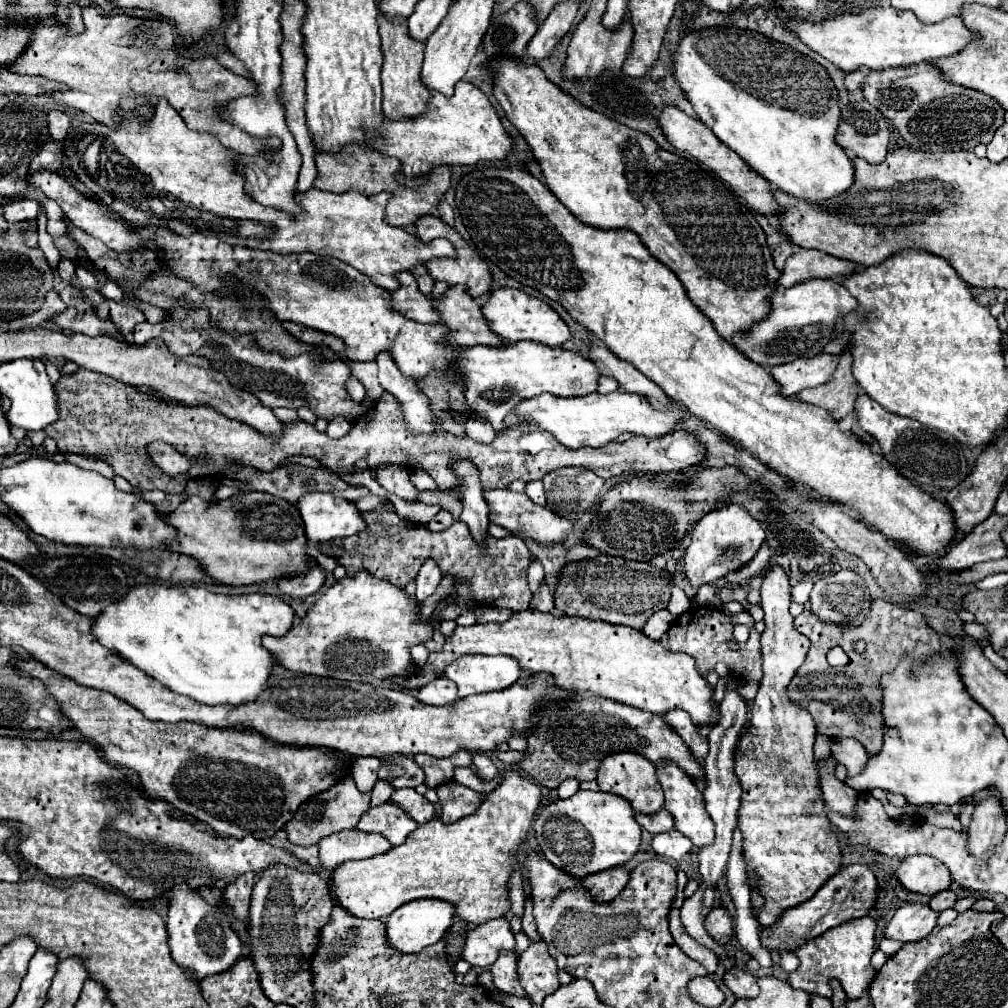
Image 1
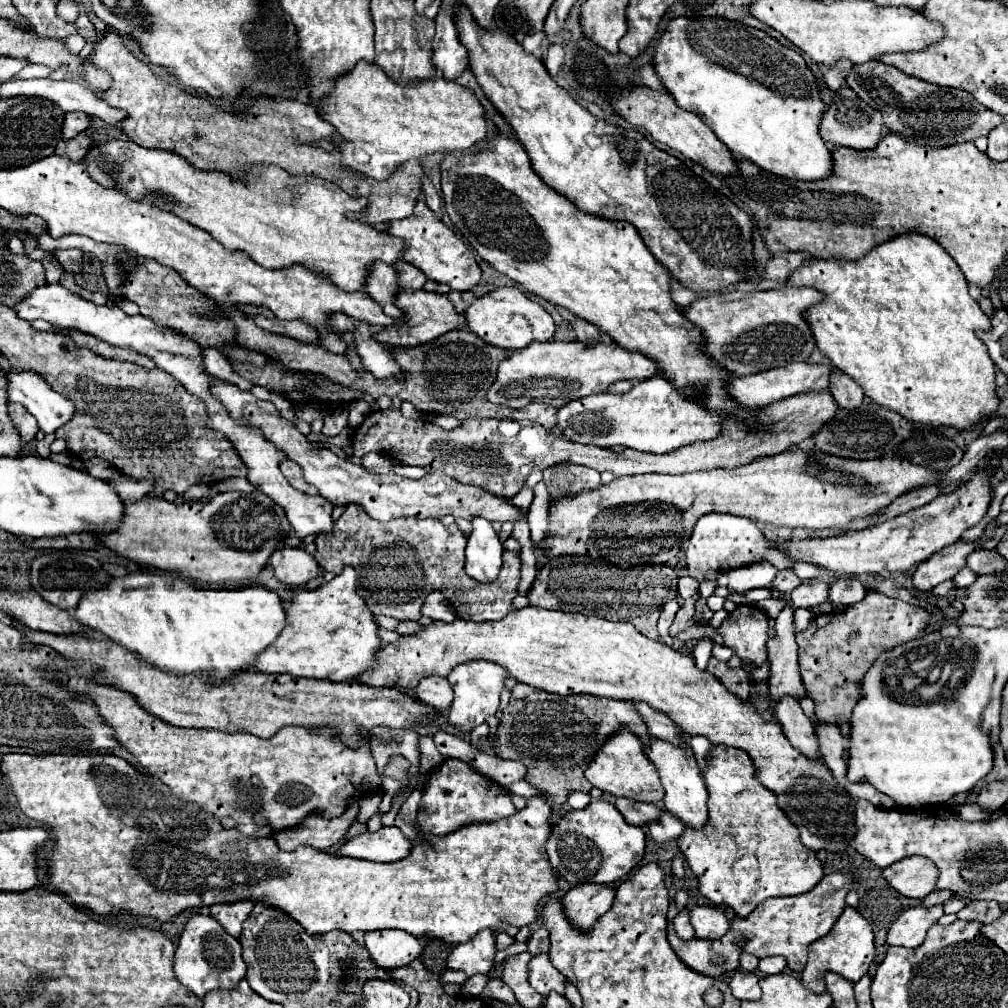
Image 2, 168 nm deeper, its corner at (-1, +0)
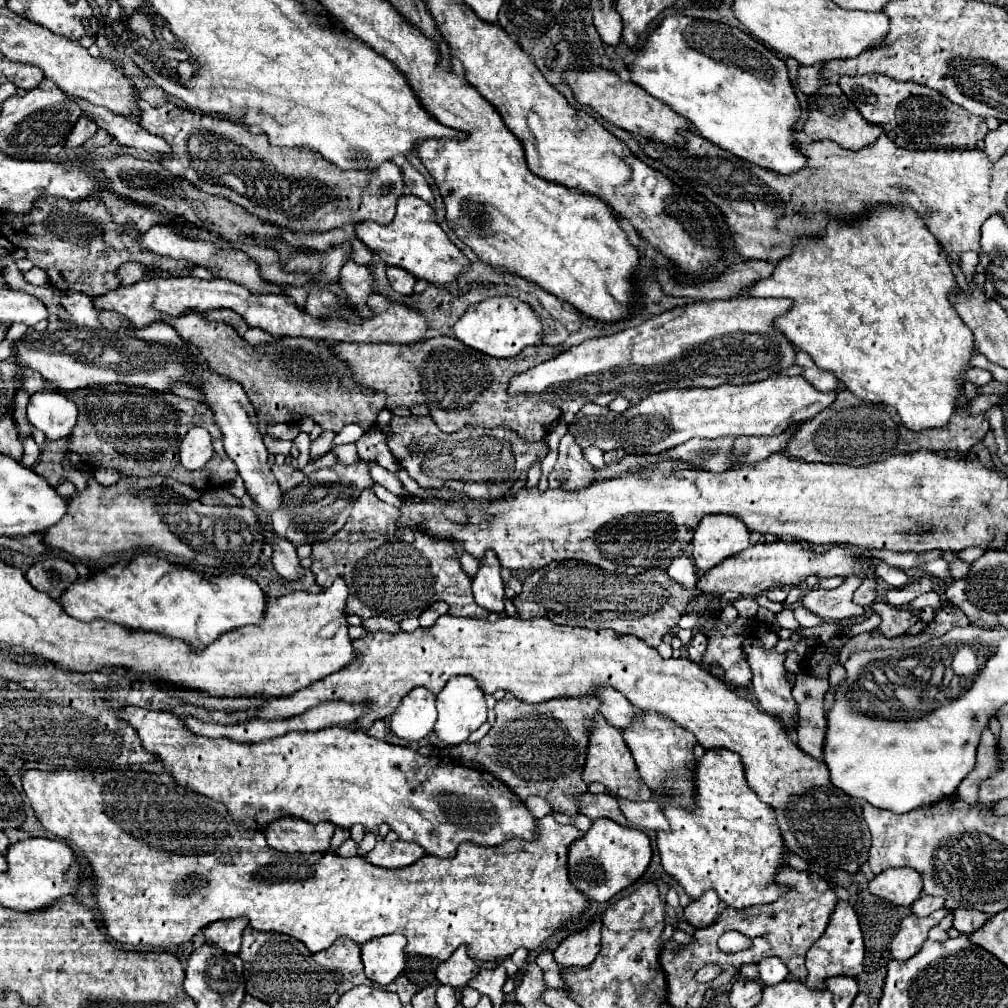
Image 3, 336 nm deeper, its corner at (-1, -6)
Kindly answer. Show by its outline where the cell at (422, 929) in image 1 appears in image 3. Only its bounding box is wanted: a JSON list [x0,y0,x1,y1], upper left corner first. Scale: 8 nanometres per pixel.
[362,933,404,985]

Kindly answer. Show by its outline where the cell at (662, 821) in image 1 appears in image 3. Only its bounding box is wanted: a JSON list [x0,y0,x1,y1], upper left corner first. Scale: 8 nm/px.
[576,793,628,827]

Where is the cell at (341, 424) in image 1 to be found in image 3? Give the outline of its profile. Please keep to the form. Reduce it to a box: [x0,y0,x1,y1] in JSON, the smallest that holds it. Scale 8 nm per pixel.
[310,431,336,459]

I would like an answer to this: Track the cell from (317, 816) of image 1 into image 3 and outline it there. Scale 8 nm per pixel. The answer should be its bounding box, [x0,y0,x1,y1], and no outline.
[264,817,334,853]

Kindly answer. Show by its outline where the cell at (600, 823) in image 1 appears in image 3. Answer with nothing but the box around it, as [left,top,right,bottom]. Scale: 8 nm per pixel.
[568,819,652,901]

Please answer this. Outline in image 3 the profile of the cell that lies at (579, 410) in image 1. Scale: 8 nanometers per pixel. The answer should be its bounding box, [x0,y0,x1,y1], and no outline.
[568,375,836,453]

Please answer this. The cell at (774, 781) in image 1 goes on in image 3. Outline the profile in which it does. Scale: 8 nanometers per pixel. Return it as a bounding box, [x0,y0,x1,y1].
[656,749,786,909]

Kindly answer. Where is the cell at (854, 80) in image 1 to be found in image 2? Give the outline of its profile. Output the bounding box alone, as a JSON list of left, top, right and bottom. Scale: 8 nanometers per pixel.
[824,59,853,91]

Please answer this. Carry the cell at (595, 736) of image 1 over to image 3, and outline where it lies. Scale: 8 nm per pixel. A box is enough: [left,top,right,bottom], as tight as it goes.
[442,693,600,817]

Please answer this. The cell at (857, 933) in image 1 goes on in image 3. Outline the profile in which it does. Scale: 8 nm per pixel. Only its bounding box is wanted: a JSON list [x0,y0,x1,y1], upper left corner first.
[806,899,864,989]

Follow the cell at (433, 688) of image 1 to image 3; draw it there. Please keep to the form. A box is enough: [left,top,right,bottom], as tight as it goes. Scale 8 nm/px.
[390,687,436,741]

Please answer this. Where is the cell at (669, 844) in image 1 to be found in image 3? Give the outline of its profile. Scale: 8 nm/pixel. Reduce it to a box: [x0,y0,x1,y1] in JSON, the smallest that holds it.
[618,799,670,831]

